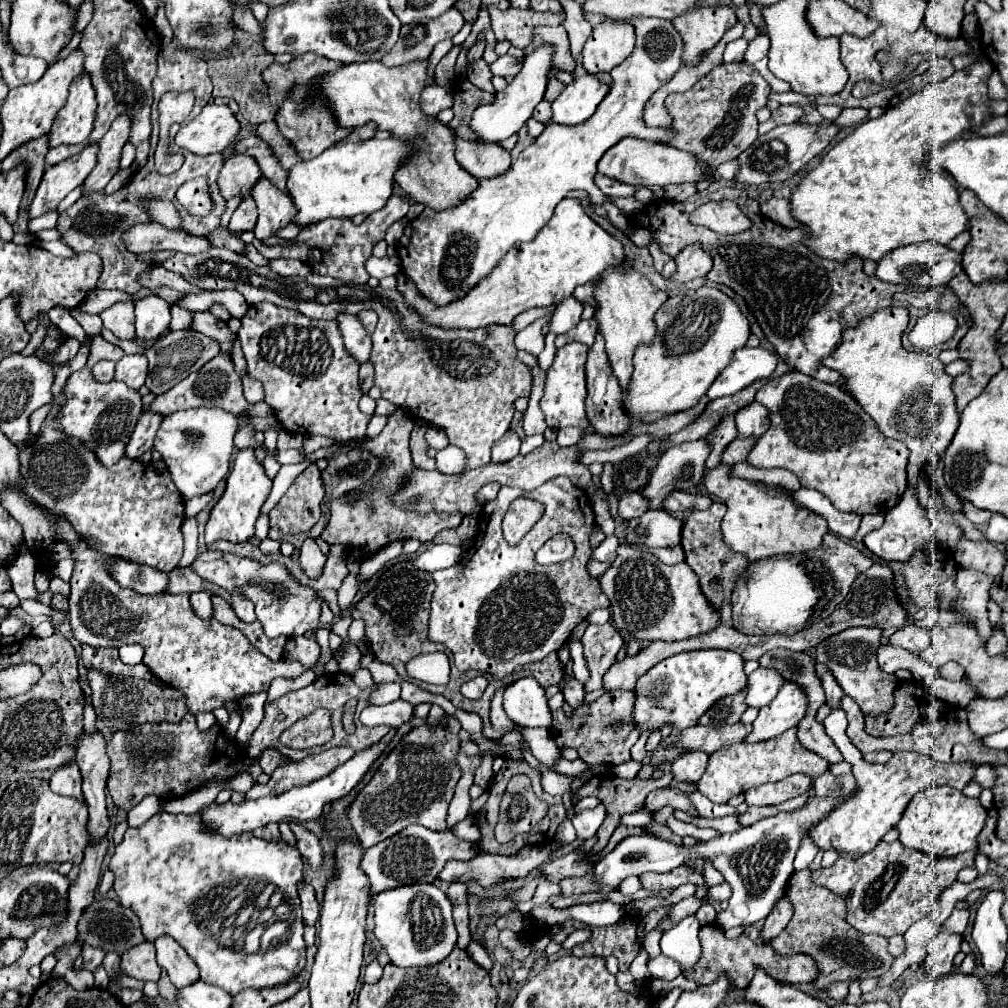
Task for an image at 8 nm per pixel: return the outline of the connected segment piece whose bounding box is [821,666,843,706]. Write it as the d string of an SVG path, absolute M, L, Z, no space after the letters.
M825 666L821 668L821 682L823 682L825 694L827 694L827 702L829 702L831 706L839 706L839 700L841 700L841 696L843 696L843 690L841 690L841 686L837 684L835 676L833 676Z

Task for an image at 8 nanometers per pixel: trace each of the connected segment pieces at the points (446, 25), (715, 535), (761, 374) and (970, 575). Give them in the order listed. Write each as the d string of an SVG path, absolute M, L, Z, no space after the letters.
M453 6L449 12L439 16L439 20L421 20L415 24L417 26L401 26L399 40L381 60L385 66L401 66L415 60L427 60L435 44L445 38L453 38L463 28L465 20L461 12Z
M713 502L709 510L703 512L691 512L691 516L683 524L683 550L687 556L687 564L695 570L695 574L701 580L701 590L707 596L707 600L719 610L723 600L731 600L731 590L735 580L743 574L747 568L747 558L723 542L721 534L721 520L727 512L727 506L723 502Z
M743 346L733 352L731 364L721 370L721 374L715 378L715 382L707 390L707 398L723 398L731 396L743 388L747 388L751 382L769 378L777 366L777 356L765 348L749 348Z
M959 570L957 572L957 588L959 588L959 606L963 614L971 616L977 622L977 630L987 640L991 636L989 620L987 620L987 602L989 602L989 588L997 582L995 576L977 572L977 570Z

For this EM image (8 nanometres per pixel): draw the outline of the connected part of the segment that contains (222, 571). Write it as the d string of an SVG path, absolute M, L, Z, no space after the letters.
M207 550L195 558L191 568L203 580L227 590L229 594L233 594L239 588L241 594L255 604L257 620L261 622L261 626L265 628L265 634L269 638L305 636L305 634L315 632L319 626L323 598L317 596L317 590L303 586L297 578L293 578L291 572L279 562L271 562L271 564L263 566L251 558L239 558L233 554Z

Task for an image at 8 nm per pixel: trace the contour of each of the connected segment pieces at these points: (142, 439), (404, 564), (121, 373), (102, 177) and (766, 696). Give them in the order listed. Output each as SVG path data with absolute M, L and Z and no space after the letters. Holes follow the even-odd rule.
M153 412L141 414L141 418L139 418L139 422L137 422L127 446L125 446L127 458L135 460L153 448L153 438L155 438L155 432L159 428L159 422L161 422L159 414L153 414Z
M397 560L393 562L391 566L387 566L385 572L381 572L379 576L379 582L377 586L355 606L353 610L353 618L361 618L365 622L365 636L369 638L371 642L371 650L375 654L375 658L379 662L385 662L385 664L393 664L397 674L403 678L403 680L411 680L407 678L407 672L405 672L405 664L413 658L413 656L419 656L423 652L435 652L435 650L441 650L441 652L447 652L447 648L443 648L441 644L431 644L427 640L427 616L429 616L429 600L431 600L431 592L435 588L435 582L431 578L431 574L427 572L419 572L413 568L413 562L411 560ZM399 626L409 626L413 632L409 636L395 636L393 630L399 628Z
M123 356L115 364L115 380L125 382L129 388L139 390L147 378L147 358L145 356Z
M121 116L111 124L109 132L99 140L97 166L83 182L83 196L101 192L107 186L107 182L113 178L113 174L119 170L119 156L123 144L127 142L129 128L131 128L131 120L127 120L127 116Z
M757 668L747 678L747 706L763 708L767 706L783 686L783 680L779 680L777 672L769 672L767 668Z

